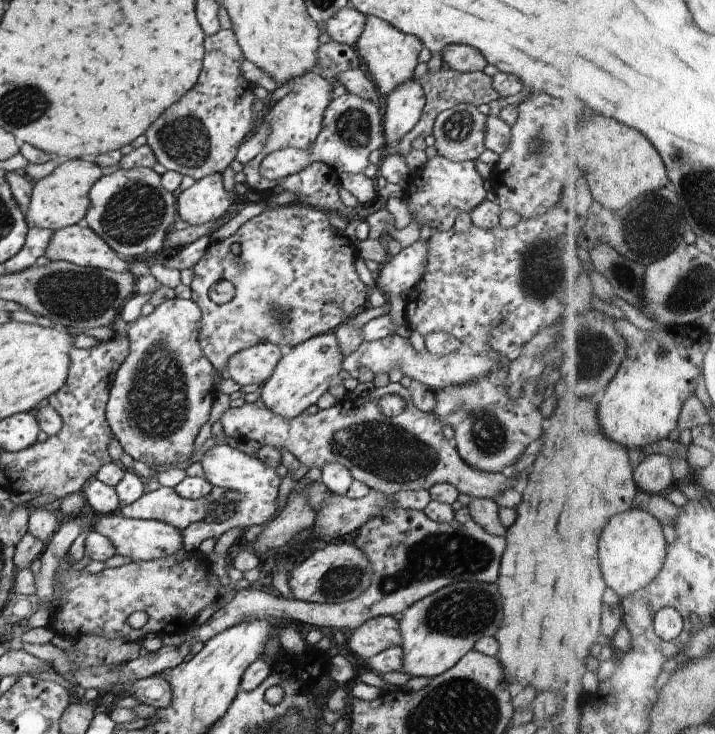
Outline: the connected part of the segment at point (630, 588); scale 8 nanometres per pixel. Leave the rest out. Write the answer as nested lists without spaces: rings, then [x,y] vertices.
[[[635,507],[618,514],[602,538],[602,564],[604,574],[619,596],[629,597],[652,584],[663,573],[671,552],[671,542],[667,538],[666,525],[650,510]]]

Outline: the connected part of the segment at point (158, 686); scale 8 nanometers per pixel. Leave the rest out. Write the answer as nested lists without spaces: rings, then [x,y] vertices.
[[[156,675],[137,679],[130,687],[130,694],[141,704],[156,709],[168,708],[172,702],[172,688],[167,680]]]

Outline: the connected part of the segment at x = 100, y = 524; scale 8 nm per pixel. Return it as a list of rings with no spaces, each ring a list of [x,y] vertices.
[[[119,512],[104,516],[94,525],[91,525],[94,531],[102,534],[112,542],[112,546],[116,548],[116,554],[128,557],[132,561],[152,561],[156,558],[164,558],[164,556],[172,556],[176,554],[182,546],[182,531],[175,526],[150,519],[133,519],[121,515]]]

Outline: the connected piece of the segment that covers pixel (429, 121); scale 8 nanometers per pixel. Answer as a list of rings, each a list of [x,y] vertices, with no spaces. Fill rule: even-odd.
[[[440,69],[430,76],[424,75],[417,80],[422,86],[422,90],[426,96],[426,104],[423,108],[423,113],[421,114],[420,120],[416,123],[416,126],[402,138],[400,144],[394,148],[394,154],[400,152],[400,156],[406,156],[412,148],[412,142],[416,138],[426,138],[428,135],[433,132],[433,124],[436,120],[436,117],[443,110],[452,108],[457,104],[467,104],[468,106],[480,106],[480,104],[490,103],[500,96],[494,86],[492,86],[493,77],[488,76],[482,72],[473,72],[473,73],[461,73],[452,69],[443,70]]]

